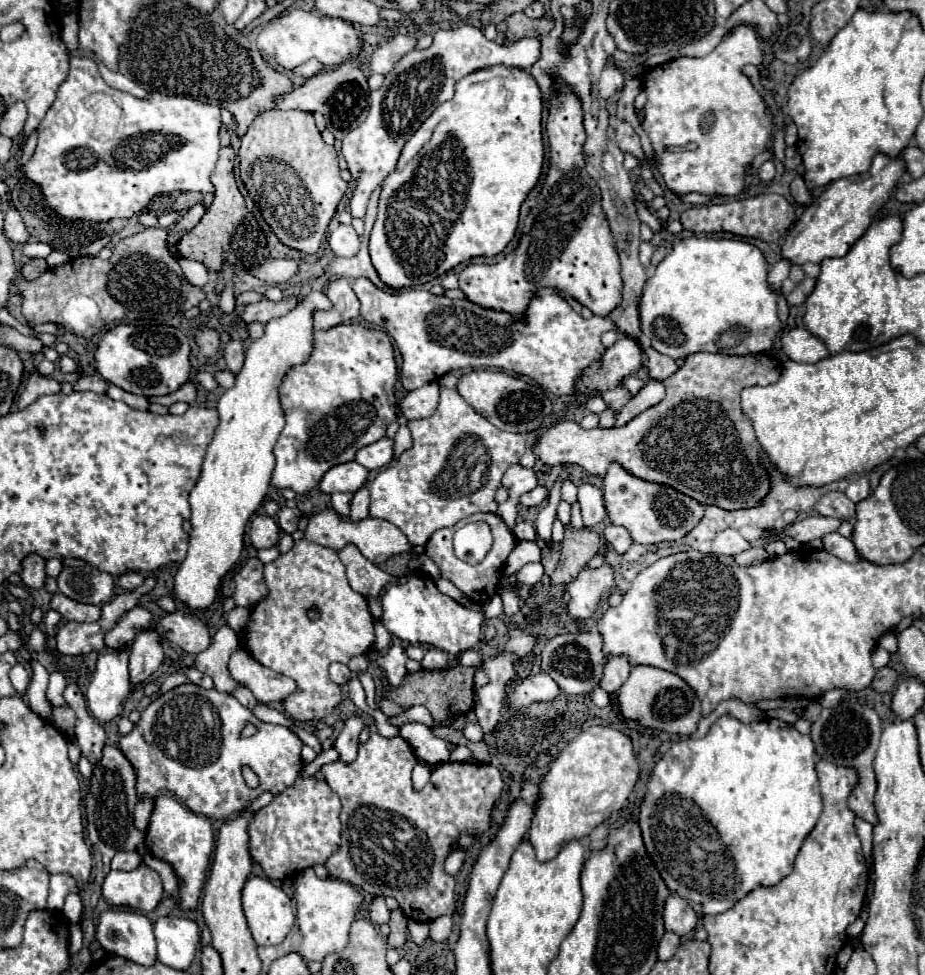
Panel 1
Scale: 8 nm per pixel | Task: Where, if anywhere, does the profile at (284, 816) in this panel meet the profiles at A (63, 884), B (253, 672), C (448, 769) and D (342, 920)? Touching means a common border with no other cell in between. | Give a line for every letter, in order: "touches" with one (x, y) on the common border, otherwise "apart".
A: apart
B: apart
C: touches (339, 815)
D: touches (303, 870)

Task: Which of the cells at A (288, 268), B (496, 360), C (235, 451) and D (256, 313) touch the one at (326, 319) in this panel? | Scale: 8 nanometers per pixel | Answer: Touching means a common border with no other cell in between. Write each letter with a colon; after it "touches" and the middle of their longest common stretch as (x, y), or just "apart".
A: apart
B: touches (356, 298)
C: touches (323, 310)
D: apart

